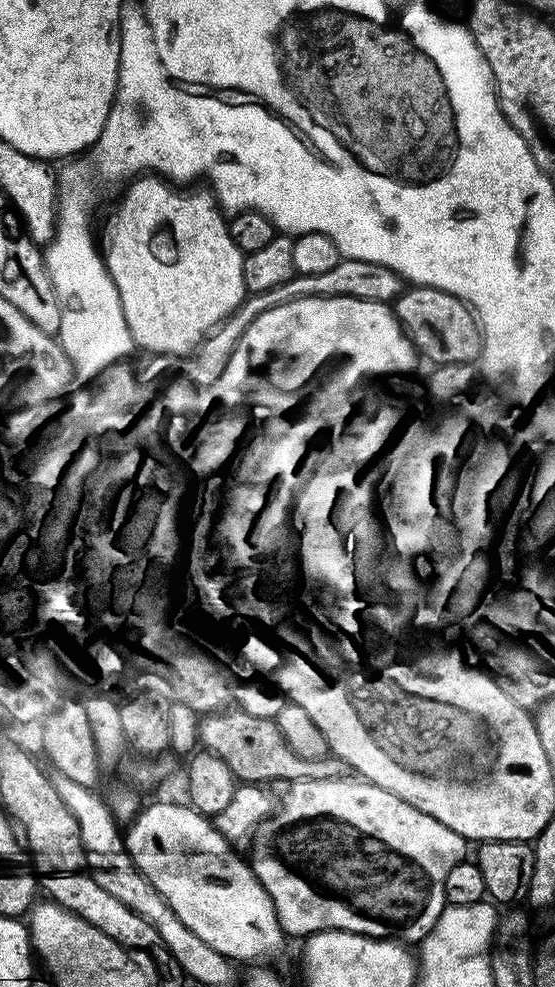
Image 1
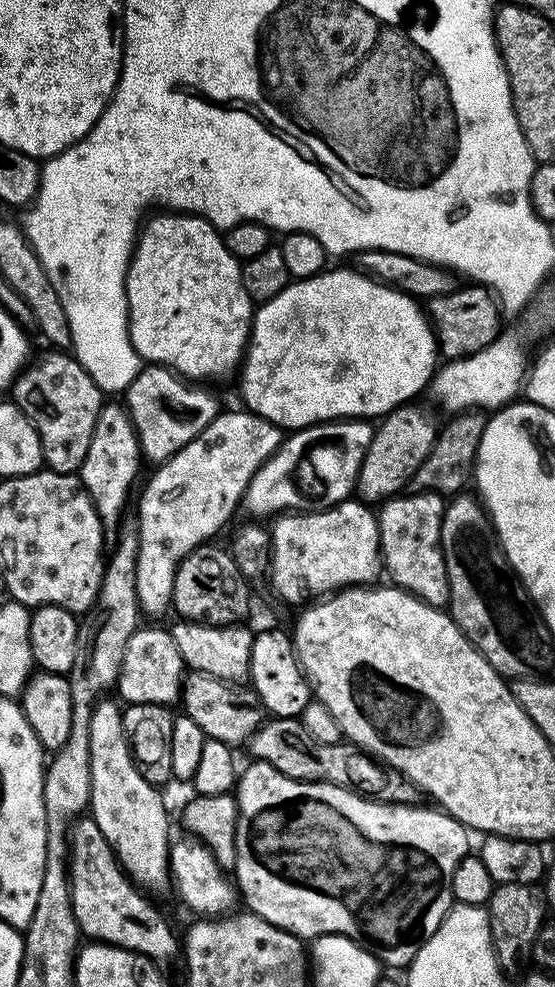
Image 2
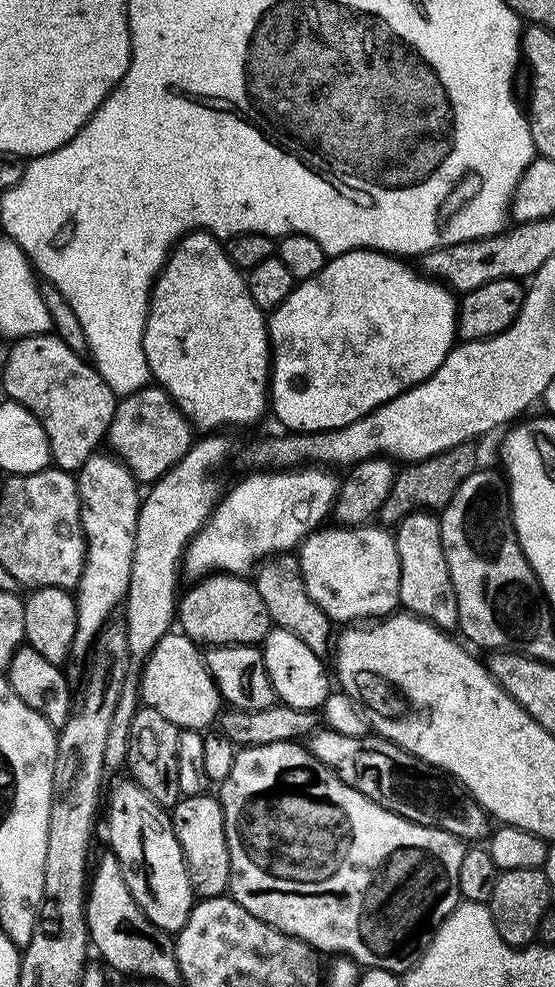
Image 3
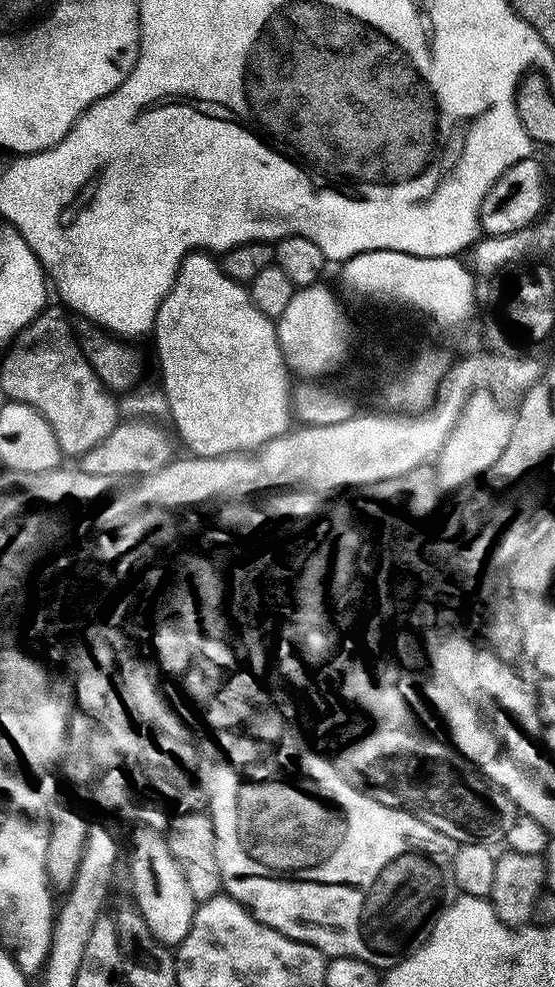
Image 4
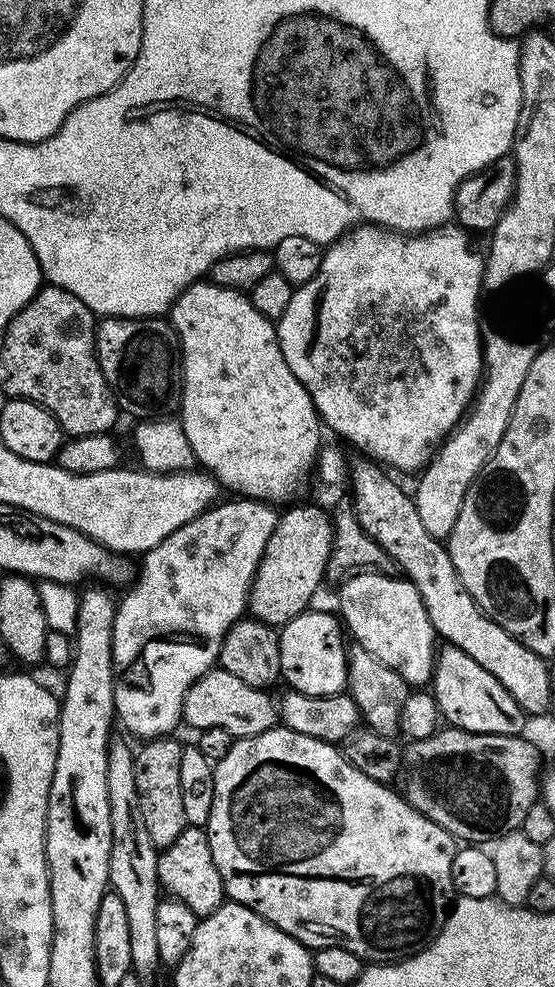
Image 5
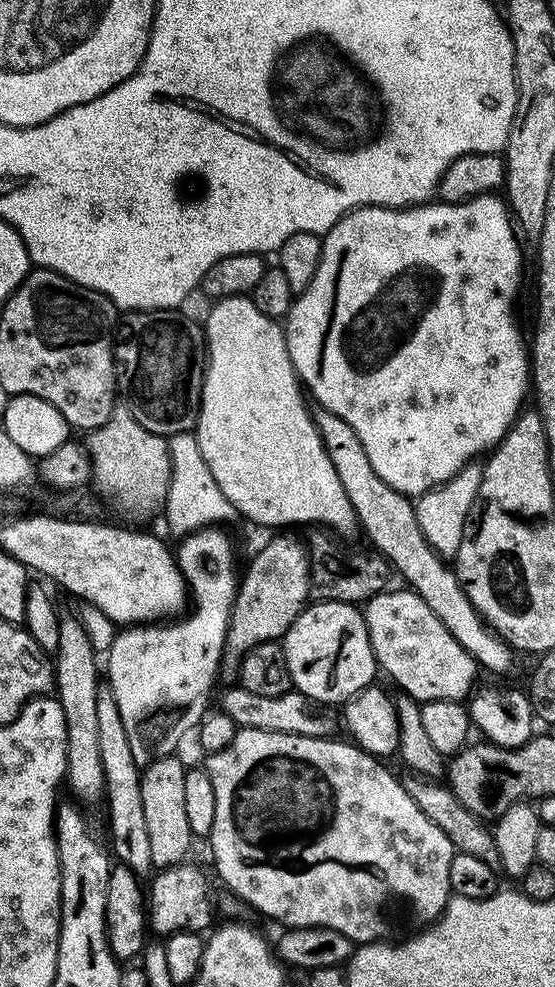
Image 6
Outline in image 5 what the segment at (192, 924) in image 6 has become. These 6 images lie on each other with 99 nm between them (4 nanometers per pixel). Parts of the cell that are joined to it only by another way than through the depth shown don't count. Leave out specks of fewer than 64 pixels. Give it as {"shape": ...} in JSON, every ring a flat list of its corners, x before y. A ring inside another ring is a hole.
{"shape":[[186,827,170,847,156,859,158,878,165,893,181,901,198,917,209,916,225,903,224,883,210,853,207,831,203,827]]}

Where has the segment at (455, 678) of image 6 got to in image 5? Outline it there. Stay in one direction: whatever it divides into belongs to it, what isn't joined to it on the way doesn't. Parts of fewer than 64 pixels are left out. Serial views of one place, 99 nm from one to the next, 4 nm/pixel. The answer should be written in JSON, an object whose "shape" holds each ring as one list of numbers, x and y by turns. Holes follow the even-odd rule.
{"shape":[[360,570,348,576,339,585,338,590,340,590,340,612,344,615,349,630,352,631,351,639,365,647,379,662,395,668,409,686,424,686,424,683,427,685,433,679,434,672,432,668,424,667,432,656,432,647,438,644,438,637,416,587,399,575,384,576,373,570]]}

